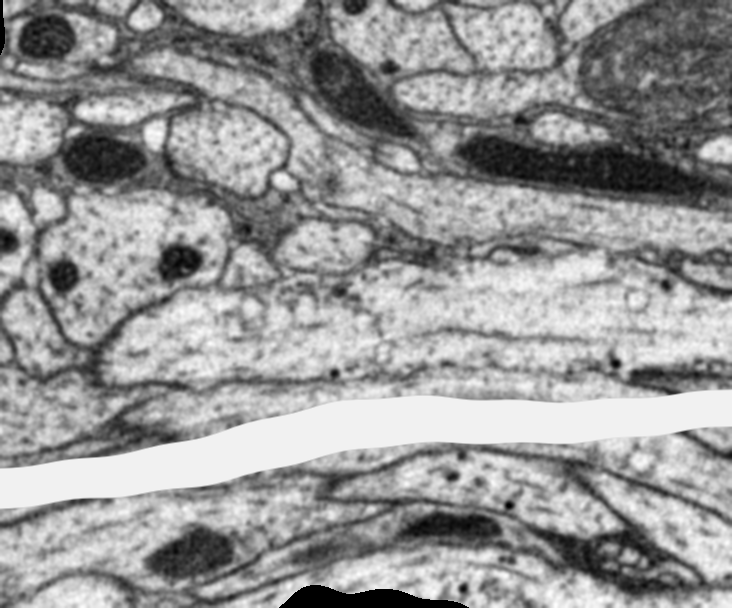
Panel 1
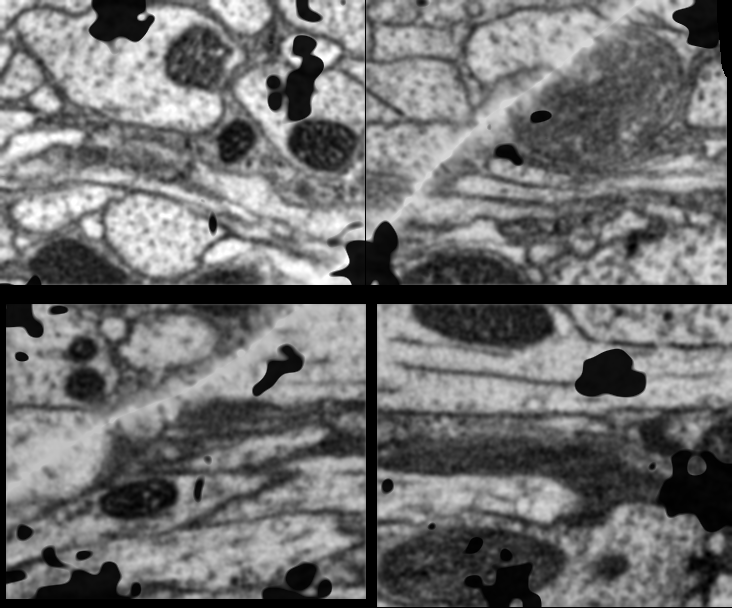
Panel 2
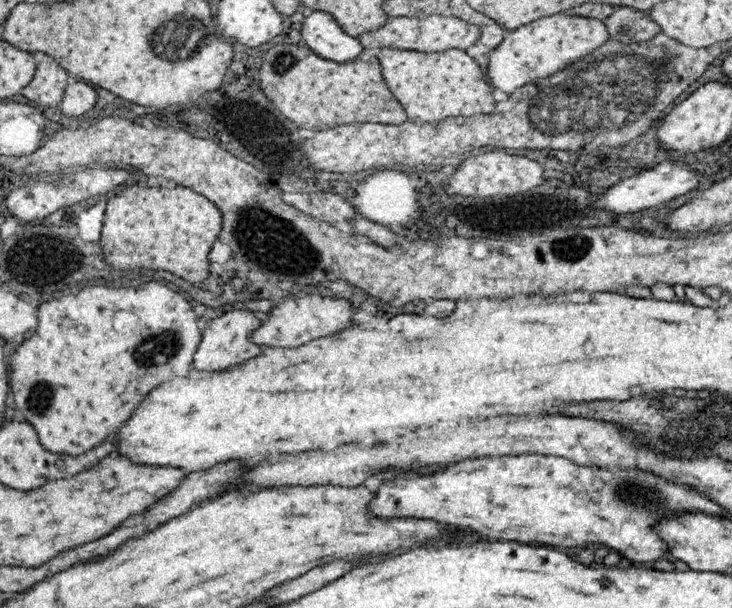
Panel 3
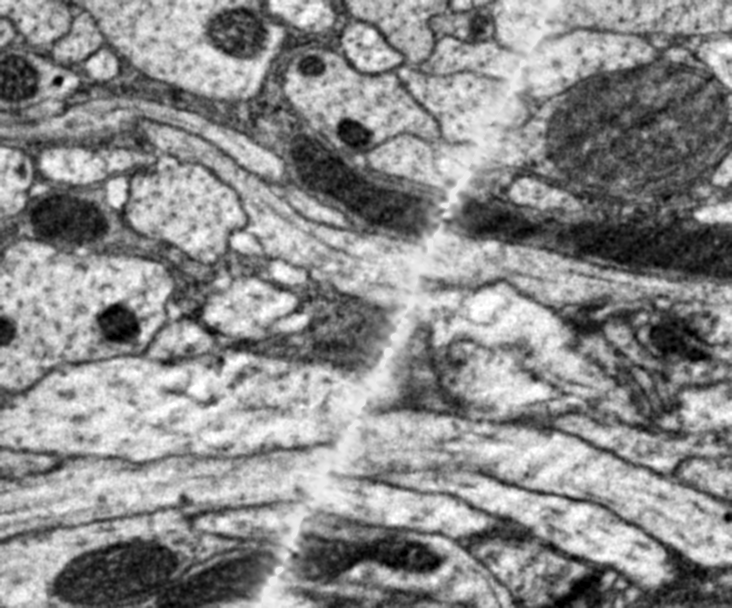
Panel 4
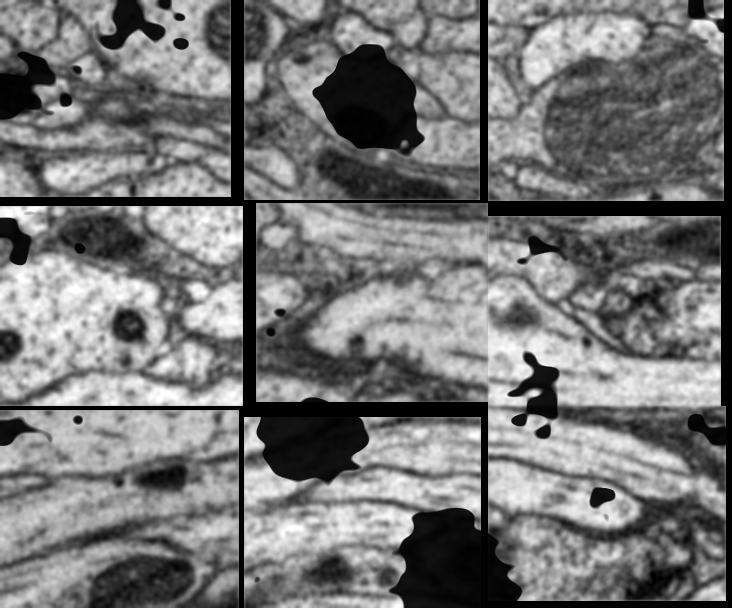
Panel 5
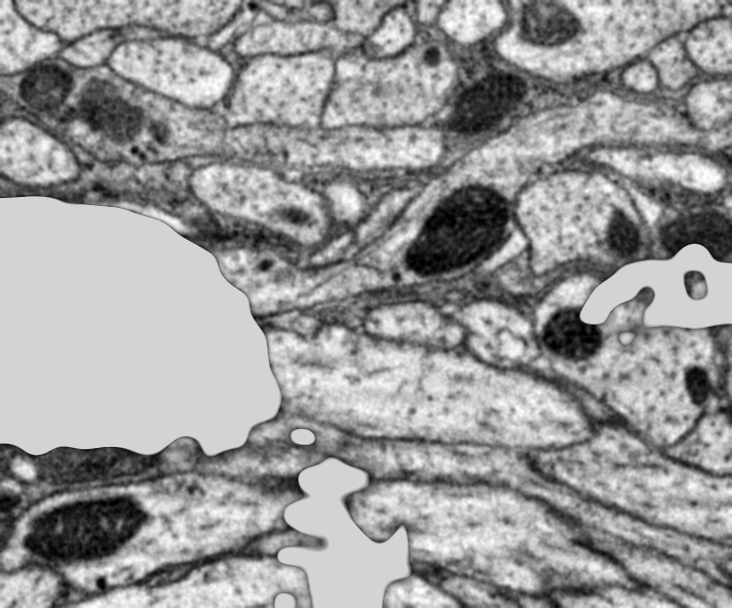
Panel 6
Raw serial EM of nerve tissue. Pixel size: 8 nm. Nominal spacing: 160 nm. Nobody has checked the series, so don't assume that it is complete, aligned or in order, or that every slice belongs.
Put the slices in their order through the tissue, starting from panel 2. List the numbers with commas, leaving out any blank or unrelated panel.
2, 5, 4, 1, 3, 6

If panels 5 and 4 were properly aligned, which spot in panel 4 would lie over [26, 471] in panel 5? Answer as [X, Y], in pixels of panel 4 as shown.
[3, 449]

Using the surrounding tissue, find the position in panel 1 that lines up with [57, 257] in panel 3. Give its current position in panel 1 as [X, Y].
[103, 160]

